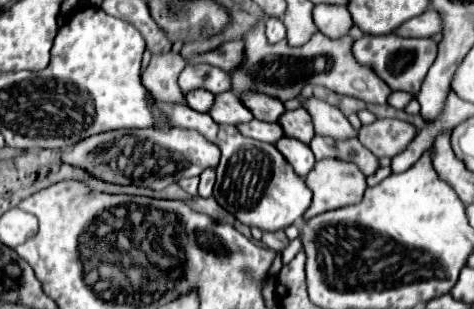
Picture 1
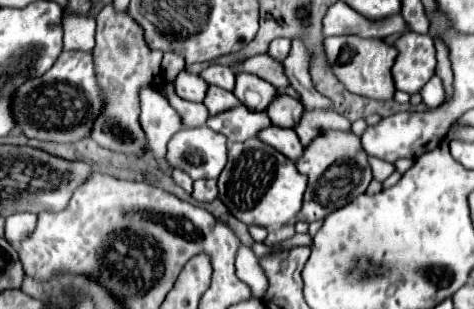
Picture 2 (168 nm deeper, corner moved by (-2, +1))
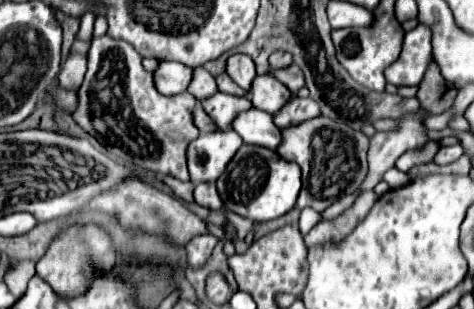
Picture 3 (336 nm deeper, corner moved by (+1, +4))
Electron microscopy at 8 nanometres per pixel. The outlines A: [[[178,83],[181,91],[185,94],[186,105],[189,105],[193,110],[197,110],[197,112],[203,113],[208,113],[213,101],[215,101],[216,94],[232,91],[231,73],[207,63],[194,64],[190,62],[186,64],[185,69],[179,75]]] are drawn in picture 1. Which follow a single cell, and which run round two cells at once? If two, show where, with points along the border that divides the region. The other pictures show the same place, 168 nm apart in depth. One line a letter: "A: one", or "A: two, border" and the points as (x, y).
A: two, border (185, 94), (191, 89), (196, 88), (208, 89), (215, 94)

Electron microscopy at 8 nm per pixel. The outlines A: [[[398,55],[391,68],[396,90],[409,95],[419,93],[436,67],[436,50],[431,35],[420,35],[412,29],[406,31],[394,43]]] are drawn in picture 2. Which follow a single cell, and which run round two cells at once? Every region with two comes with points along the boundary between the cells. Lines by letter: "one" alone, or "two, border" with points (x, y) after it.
A: one

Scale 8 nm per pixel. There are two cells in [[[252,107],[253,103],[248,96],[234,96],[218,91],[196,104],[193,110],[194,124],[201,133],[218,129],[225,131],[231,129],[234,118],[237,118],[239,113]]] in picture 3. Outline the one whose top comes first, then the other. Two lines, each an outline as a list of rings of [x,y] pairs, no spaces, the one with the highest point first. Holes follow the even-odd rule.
[[[219,91],[200,103],[206,114],[212,118],[214,125],[222,131],[231,129],[234,118],[243,110],[253,107],[248,96],[234,96]]]
[[[198,102],[193,110],[193,119],[196,128],[201,133],[209,133],[218,130],[212,121],[212,118],[206,114],[206,111],[202,108],[201,103]]]

